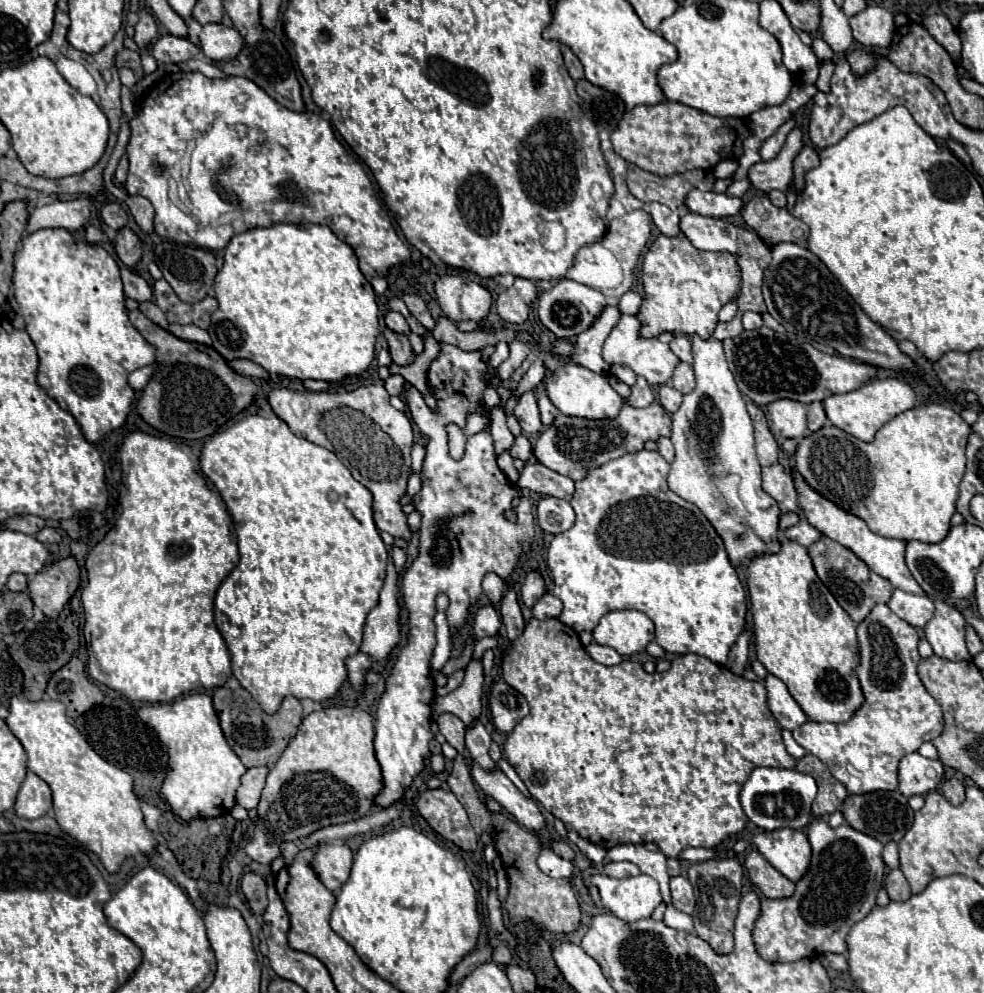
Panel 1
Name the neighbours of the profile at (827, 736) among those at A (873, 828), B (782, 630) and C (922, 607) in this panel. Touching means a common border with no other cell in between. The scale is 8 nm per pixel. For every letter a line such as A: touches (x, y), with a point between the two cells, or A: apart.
A: touches (872, 792)
B: touches (859, 684)
C: touches (901, 617)

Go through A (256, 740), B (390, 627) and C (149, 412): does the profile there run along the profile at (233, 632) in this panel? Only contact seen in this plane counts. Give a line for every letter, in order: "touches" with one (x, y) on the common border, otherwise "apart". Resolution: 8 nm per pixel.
A: touches (261, 707)
B: touches (377, 601)
C: touches (216, 431)

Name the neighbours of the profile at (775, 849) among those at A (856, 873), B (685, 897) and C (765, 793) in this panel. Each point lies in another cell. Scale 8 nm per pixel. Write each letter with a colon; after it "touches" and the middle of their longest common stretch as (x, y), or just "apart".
A: touches (810, 854)
B: apart
C: touches (782, 827)

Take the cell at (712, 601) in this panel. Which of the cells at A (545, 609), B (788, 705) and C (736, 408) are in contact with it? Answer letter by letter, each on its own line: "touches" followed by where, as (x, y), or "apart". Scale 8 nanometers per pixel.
A: touches (560, 601)
B: apart
C: touches (702, 513)

